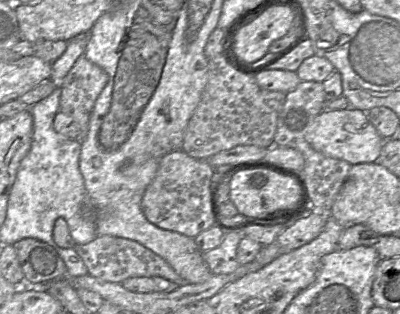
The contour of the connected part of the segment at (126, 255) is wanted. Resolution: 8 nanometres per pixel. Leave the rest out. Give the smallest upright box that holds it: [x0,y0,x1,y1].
[75,235,189,286]

